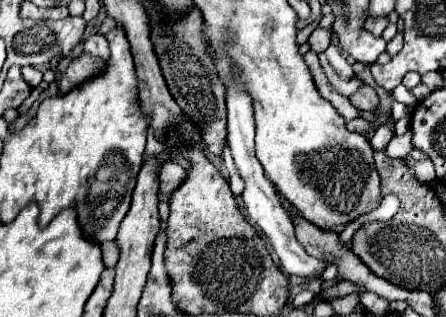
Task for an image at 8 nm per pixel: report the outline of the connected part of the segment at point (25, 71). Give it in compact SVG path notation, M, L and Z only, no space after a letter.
M25 66L21 69L24 80L30 84L32 88L36 88L43 81L43 74L39 70L31 66Z

